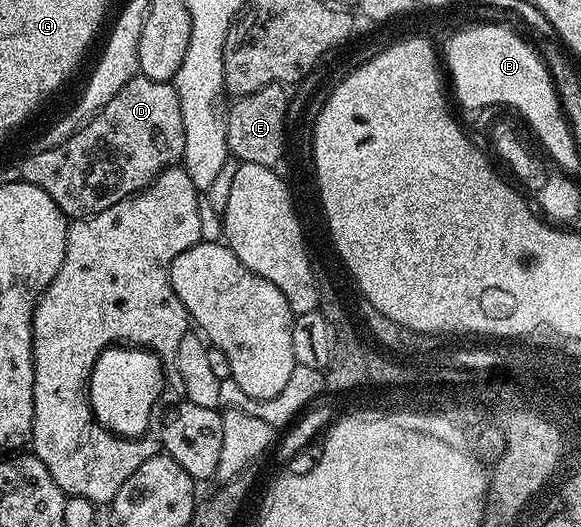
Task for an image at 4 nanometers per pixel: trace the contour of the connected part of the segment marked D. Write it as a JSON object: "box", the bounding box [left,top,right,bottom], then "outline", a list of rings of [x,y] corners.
{"box":[19,75,185,218],"outline":[[[136,75],[127,82],[111,102],[84,121],[77,132],[71,134],[61,145],[42,152],[34,151],[19,164],[21,179],[31,186],[39,186],[66,218],[94,216],[115,202],[126,200],[142,192],[165,168],[174,167],[185,149],[183,138],[183,110],[179,106],[177,89],[169,82],[155,82],[151,78]]]}

